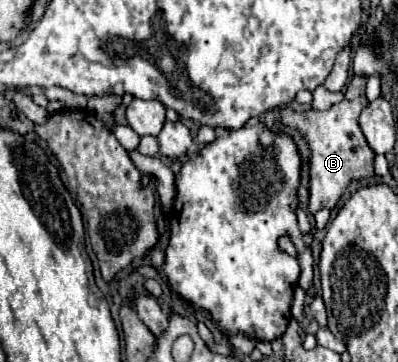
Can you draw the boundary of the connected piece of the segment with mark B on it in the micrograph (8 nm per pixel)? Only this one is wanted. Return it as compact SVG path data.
M353 76L345 100L341 104L331 106L329 110L307 110L307 112L295 112L291 108L281 108L281 120L285 126L299 132L307 146L309 146L309 212L315 214L321 208L335 208L341 200L343 192L353 180L371 178L375 152L365 144L365 136L361 136L361 126L357 124L357 116L367 104L365 98L365 82L367 78Z

